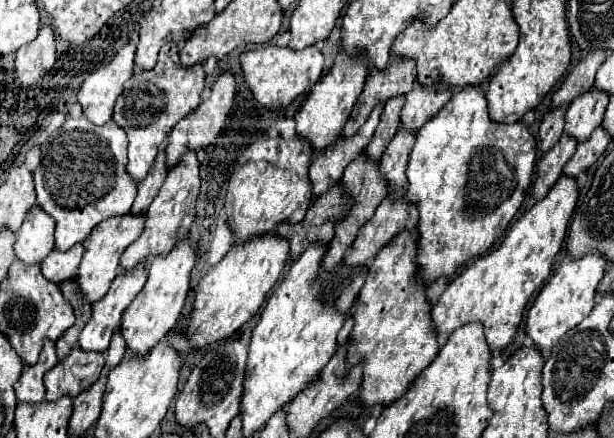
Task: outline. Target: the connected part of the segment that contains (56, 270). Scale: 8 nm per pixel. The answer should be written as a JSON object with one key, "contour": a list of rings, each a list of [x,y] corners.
{"contour":[[[83,243],[79,247],[71,247],[71,251],[51,251],[51,255],[41,263],[43,277],[53,283],[63,283],[67,279],[77,277],[77,269],[83,255]]]}

